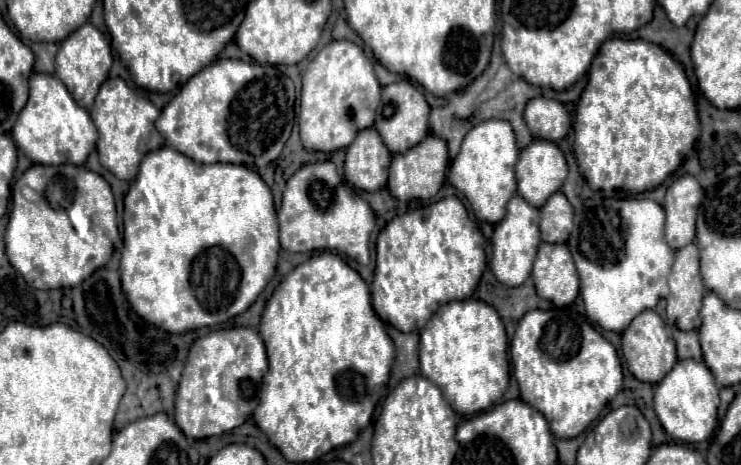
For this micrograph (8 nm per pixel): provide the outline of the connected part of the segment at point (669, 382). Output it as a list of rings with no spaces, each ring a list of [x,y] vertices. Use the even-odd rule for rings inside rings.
[[[677,360],[673,370],[669,370],[669,374],[665,374],[665,378],[655,384],[653,408],[661,426],[671,438],[683,442],[709,440],[717,428],[717,406],[719,406],[717,384],[703,362]]]

